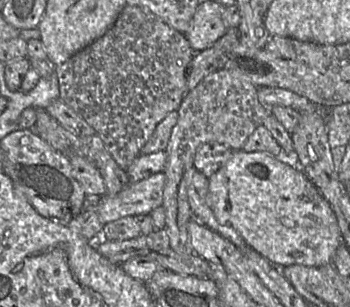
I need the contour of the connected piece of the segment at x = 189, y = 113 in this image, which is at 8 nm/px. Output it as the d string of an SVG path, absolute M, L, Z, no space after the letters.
M219 69L210 73L194 89L188 91L176 111L178 119L172 129L167 147L164 150L166 163L163 173L166 176L166 183L162 205L165 210L165 228L169 234L170 248L178 254L195 254L188 234L188 224L193 218L193 214L187 199L187 187L190 185L193 177L195 152L200 145L207 142L224 144L232 150L242 149L248 137L258 126L263 124L264 118L269 113L269 108L265 107L259 101L257 90L258 87L238 71Z

